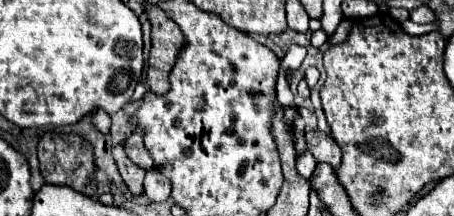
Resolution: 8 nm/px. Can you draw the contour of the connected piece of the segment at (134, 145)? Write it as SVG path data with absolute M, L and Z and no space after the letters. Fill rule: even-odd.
M141 131L129 135L129 139L125 141L125 153L139 167L143 167L143 169L153 167L153 159L149 157L149 153L145 153L145 147L143 147L143 141L141 141Z

